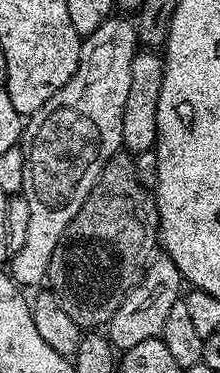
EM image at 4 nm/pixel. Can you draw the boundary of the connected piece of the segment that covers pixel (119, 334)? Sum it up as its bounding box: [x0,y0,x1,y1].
[107,255,183,351]

